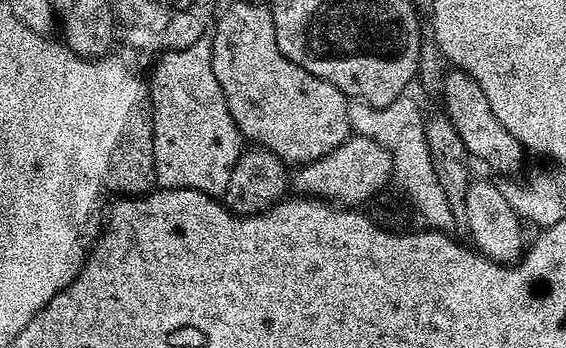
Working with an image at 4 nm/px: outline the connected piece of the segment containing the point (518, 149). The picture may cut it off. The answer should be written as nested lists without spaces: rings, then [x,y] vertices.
[[[455,68],[446,73],[441,100],[445,102],[444,111],[451,119],[452,126],[462,137],[470,157],[476,161],[481,160],[501,174],[509,174],[505,176],[516,175],[513,173],[520,168],[523,156],[525,157],[524,146],[496,119],[483,88],[480,88],[469,74]]]

